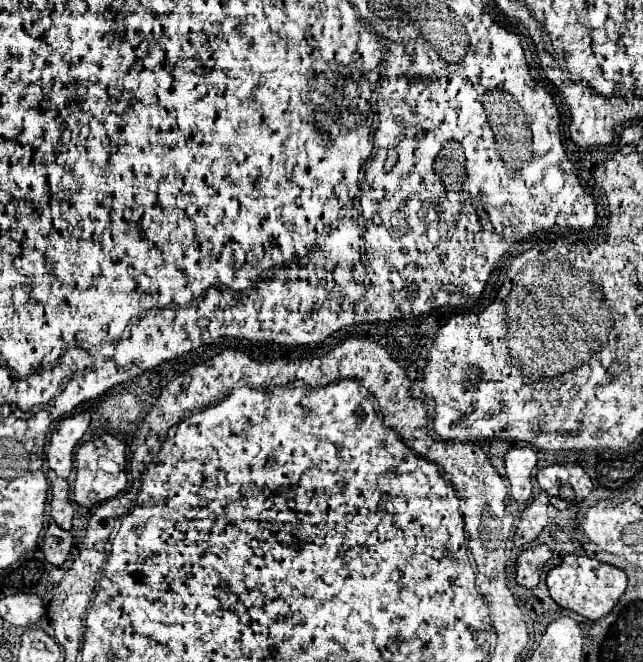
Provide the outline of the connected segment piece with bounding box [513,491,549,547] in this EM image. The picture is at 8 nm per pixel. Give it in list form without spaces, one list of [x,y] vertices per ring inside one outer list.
[[[541,491],[539,495],[535,495],[533,503],[523,511],[517,531],[515,531],[515,537],[513,537],[517,547],[529,545],[543,531],[543,527],[547,525],[547,505],[549,505],[547,493]]]

